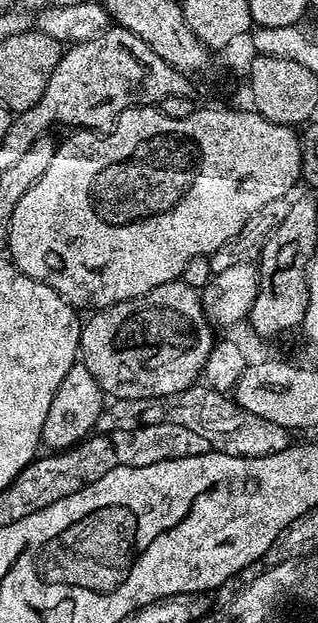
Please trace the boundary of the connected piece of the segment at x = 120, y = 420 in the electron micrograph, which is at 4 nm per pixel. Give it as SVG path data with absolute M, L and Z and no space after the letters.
M205 383L189 385L184 391L175 393L165 400L161 397L145 397L144 399L114 399L103 408L100 419L96 419L95 430L99 434L109 435L116 431L136 431L136 427L148 427L165 420L180 423L180 427L189 427L197 431L202 438L208 439L211 450L215 453L227 453L237 457L263 457L276 451L284 451L284 447L254 447L256 431L244 431L244 423L254 419L251 411L237 404L233 396L210 388Z

